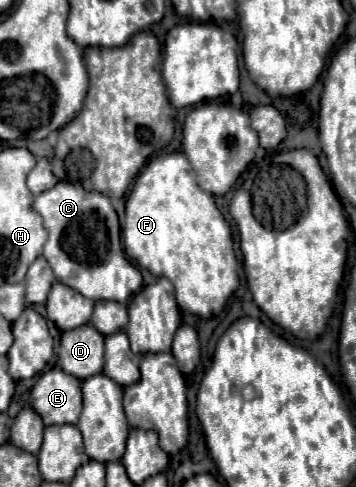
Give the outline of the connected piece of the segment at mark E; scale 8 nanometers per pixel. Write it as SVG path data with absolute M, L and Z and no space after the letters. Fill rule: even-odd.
M52 368L34 384L30 402L46 426L76 424L82 412L80 380L62 372L62 368Z

